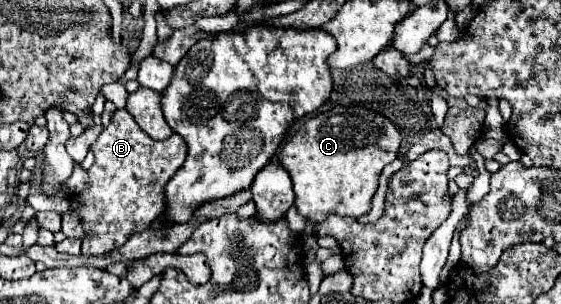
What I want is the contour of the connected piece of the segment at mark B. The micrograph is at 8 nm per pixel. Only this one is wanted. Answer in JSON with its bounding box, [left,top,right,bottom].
[70,109,186,255]

